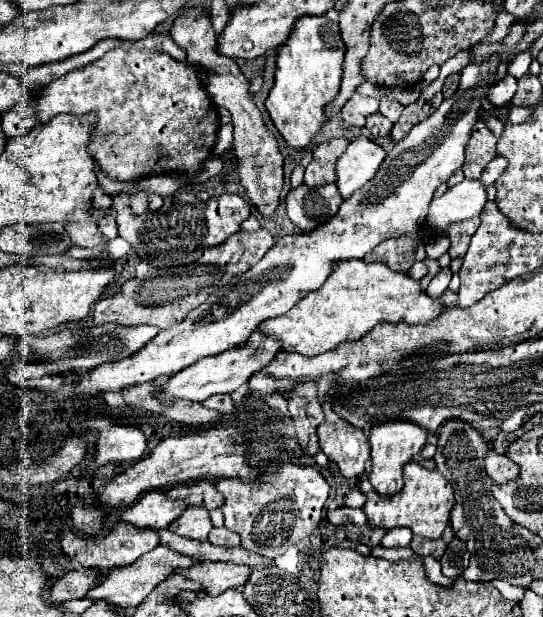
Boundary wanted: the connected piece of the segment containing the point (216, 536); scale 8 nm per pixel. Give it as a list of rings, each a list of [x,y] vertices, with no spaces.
[[[225,527],[219,529],[211,529],[209,533],[209,543],[213,545],[221,545],[221,547],[237,547],[239,545],[239,535],[235,531],[229,531]]]

